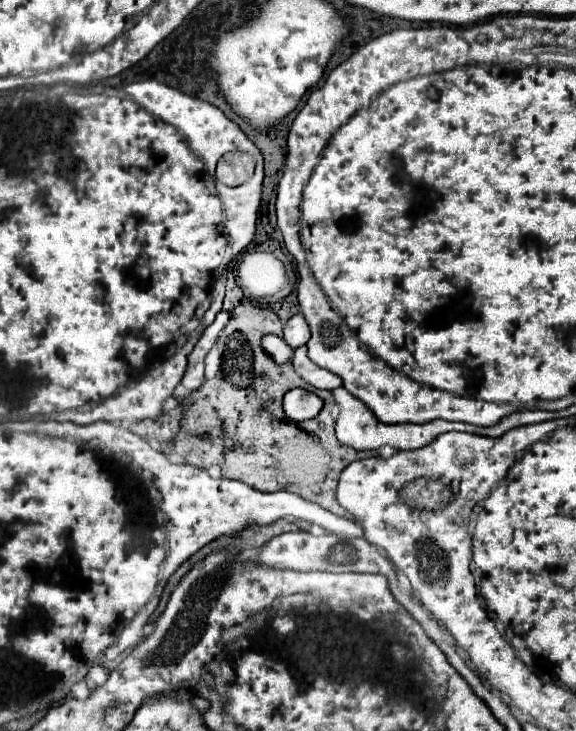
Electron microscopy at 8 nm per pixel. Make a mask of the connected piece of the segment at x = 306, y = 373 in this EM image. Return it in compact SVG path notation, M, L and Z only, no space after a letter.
M302 346L302 348L298 348L298 350L294 352L292 366L294 366L294 370L298 370L298 374L300 374L310 386L314 386L314 388L336 390L336 388L342 386L342 378L340 378L340 376L336 376L336 374L332 374L332 372L320 368L320 366L316 366L316 364L308 358L306 346Z

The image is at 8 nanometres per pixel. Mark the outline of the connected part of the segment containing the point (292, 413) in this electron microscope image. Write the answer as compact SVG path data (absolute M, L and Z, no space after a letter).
M294 388L294 390L286 392L286 396L284 396L284 412L294 422L310 420L310 418L318 416L320 410L322 410L322 400L314 392Z

